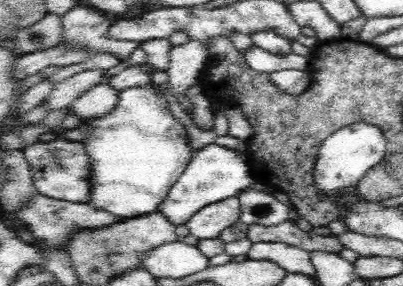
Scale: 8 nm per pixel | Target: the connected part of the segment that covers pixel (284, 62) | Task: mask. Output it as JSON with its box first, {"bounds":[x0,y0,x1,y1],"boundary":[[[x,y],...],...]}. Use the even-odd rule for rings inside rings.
{"bounds":[243,46,311,74],"boundary":[[[254,46],[245,51],[243,60],[251,69],[259,73],[270,74],[284,69],[308,70],[311,55],[295,55],[293,52],[289,55],[275,55]]]}

